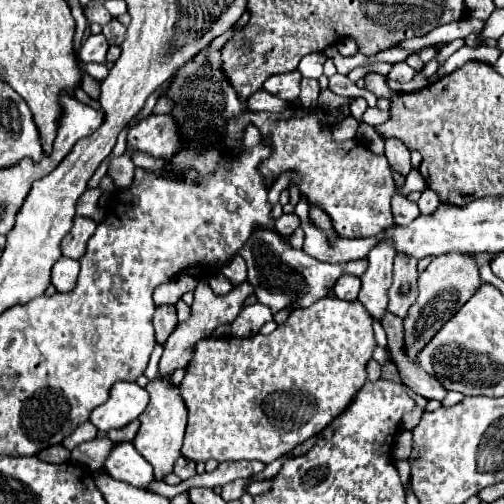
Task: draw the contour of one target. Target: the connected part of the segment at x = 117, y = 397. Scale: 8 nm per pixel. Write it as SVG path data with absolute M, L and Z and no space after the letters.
M115 382L105 404L91 412L91 422L101 432L123 428L137 420L149 404L149 394L137 382Z

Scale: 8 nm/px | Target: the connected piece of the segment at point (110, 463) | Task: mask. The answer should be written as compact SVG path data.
M119 442L113 446L105 460L105 470L115 480L123 480L137 488L145 488L153 482L151 464L135 450L131 442Z

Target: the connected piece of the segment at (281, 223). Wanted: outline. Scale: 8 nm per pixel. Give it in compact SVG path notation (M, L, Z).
M293 212L293 214L283 214L283 218L277 220L275 228L277 228L277 232L279 232L281 236L291 236L293 230L295 230L299 224L301 224L301 220L299 220L299 216Z

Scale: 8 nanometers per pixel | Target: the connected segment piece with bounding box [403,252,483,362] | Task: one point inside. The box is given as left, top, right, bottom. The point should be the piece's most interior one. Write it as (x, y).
(449, 281)

